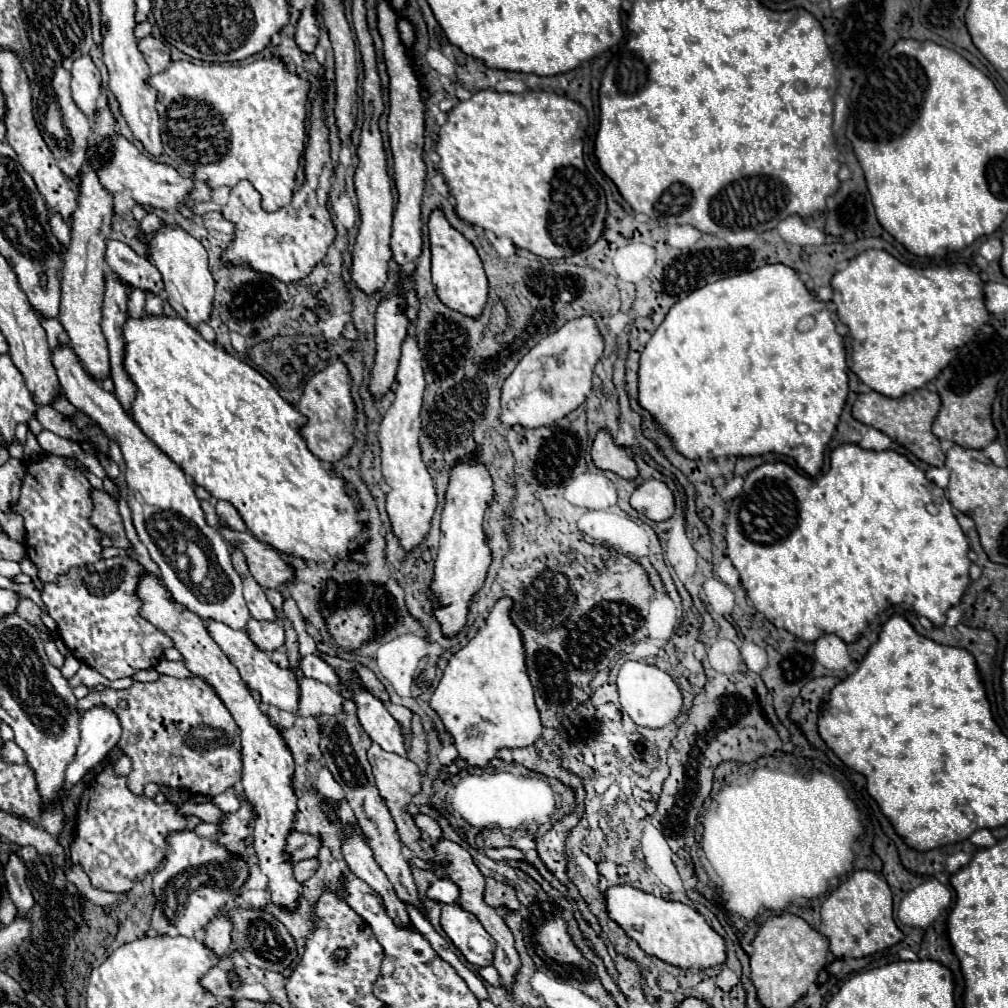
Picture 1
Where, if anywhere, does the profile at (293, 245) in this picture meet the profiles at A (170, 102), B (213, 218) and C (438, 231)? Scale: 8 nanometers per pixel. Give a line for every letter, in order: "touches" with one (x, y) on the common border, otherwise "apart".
A: touches (260, 198)
B: touches (230, 221)
C: apart

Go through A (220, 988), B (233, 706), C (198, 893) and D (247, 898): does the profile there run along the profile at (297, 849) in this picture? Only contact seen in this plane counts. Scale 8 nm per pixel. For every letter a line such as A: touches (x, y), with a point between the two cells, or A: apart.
A: apart
B: touches (285, 851)
C: apart
D: apart

